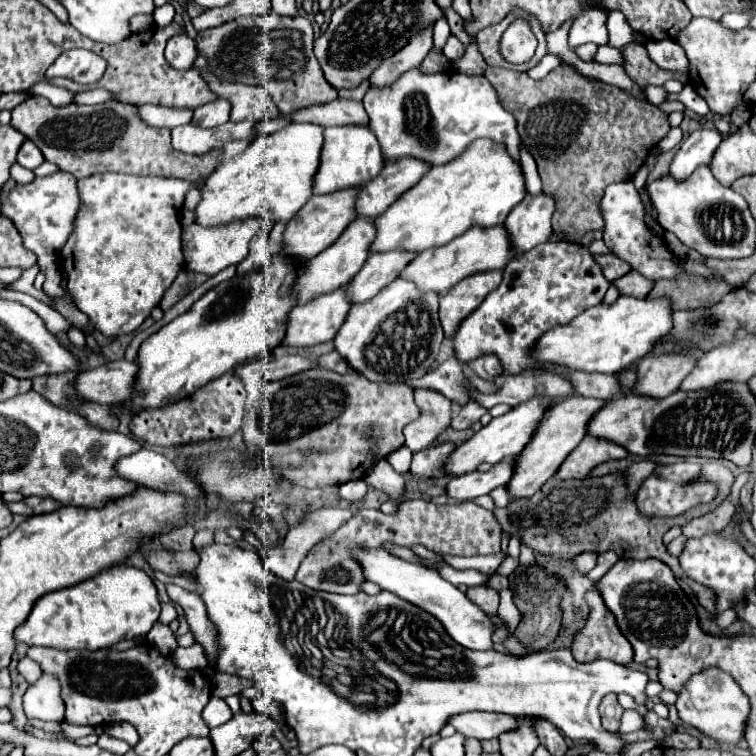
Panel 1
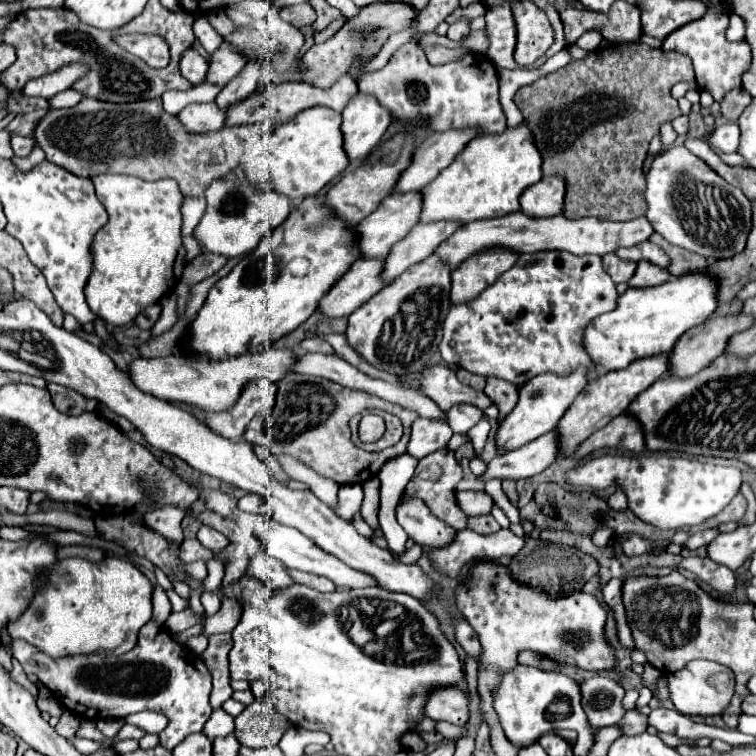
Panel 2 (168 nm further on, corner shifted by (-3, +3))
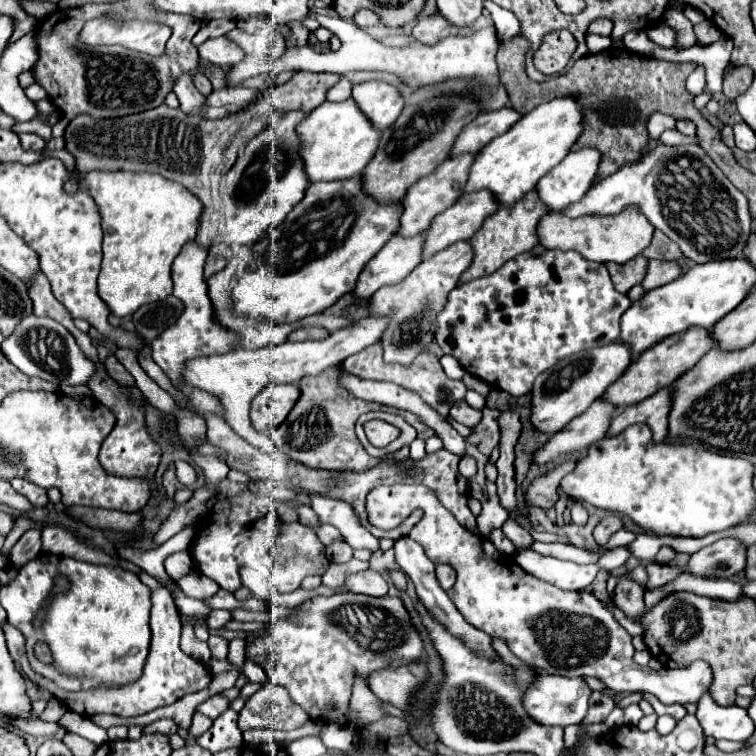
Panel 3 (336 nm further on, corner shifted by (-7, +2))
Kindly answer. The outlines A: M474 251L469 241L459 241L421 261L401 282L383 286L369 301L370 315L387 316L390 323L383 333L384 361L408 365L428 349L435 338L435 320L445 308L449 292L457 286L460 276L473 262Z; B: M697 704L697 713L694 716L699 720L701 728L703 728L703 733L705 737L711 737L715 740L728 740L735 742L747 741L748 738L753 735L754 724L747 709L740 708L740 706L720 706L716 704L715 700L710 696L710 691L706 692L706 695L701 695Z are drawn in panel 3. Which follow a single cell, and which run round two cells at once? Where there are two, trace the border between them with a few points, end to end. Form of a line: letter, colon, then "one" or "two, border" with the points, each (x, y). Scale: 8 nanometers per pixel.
A: one
B: one

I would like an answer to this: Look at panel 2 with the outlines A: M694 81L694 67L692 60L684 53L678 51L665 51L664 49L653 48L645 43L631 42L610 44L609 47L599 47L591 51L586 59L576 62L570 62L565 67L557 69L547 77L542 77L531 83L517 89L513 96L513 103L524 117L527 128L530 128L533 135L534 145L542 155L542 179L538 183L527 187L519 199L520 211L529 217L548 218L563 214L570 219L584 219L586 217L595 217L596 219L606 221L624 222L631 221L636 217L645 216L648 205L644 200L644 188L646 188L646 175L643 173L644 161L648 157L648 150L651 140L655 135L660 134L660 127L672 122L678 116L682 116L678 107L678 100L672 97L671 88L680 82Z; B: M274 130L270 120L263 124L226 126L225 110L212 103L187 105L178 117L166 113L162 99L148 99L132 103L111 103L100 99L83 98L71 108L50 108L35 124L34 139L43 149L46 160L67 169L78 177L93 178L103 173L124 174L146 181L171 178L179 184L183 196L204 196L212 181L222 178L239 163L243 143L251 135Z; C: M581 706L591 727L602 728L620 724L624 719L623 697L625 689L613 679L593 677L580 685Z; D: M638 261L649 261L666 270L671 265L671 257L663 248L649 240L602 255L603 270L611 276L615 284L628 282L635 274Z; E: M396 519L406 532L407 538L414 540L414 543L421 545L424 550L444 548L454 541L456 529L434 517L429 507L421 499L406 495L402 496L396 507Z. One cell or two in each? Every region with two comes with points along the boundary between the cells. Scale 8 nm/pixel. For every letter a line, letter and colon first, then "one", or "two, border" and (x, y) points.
A: two, border (542, 177), (555, 175), (563, 181), (565, 191), (562, 213)
B: two, border (178, 117), (178, 121), (182, 126), (193, 134), (204, 134), (226, 126)
C: one
D: two, border (614, 251), (621, 258), (632, 258), (636, 262)
E: one

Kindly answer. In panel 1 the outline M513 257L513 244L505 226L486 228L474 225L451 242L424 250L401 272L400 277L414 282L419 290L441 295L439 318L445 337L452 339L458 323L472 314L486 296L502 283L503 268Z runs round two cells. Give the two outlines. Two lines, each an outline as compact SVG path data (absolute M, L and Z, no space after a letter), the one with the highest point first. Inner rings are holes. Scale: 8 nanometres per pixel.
M474 225L465 230L460 237L452 239L451 242L444 243L417 255L417 258L401 272L400 277L414 282L419 290L424 292L432 291L444 295L450 288L453 288L460 280L492 270L503 270L514 257L513 244L506 227L478 226Z
M503 270L472 274L441 295L439 318L446 338L453 337L463 318L472 314L492 290L502 283Z

